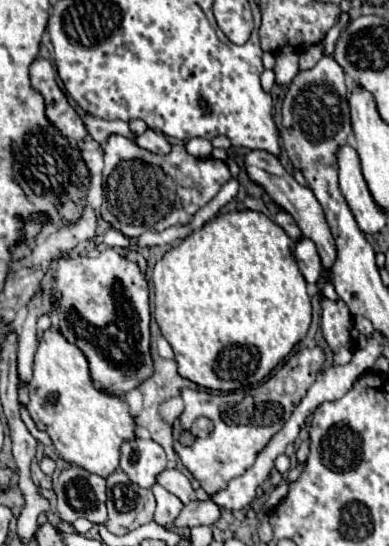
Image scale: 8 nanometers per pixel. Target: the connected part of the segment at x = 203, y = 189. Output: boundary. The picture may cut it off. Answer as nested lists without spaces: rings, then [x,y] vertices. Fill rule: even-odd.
[[[113,134],[109,136],[109,142],[105,144],[103,152],[105,152],[103,168],[105,206],[101,208],[101,216],[115,230],[121,230],[129,238],[139,238],[147,230],[163,232],[169,226],[189,224],[193,214],[205,204],[209,204],[217,196],[221,186],[231,178],[225,162],[211,158],[197,160],[187,154],[183,144],[173,146],[171,154],[167,156],[159,156],[137,148],[137,144],[133,144],[133,140],[129,138]],[[155,166],[161,168],[157,176]]]

